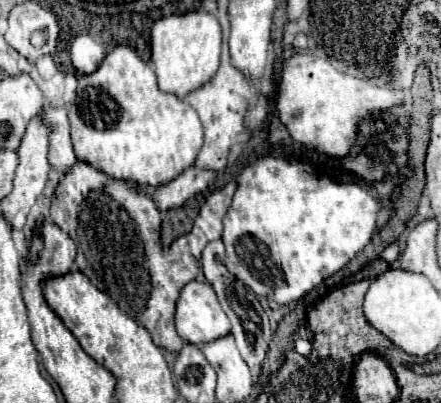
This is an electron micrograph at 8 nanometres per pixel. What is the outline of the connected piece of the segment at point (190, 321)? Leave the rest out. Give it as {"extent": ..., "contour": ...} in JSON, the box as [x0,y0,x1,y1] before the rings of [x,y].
{"extent":[175,281,231,345],"contour":[[[189,281],[181,289],[181,295],[177,299],[177,311],[175,311],[175,327],[177,327],[177,333],[181,335],[181,339],[185,343],[193,343],[193,345],[203,345],[203,343],[215,341],[215,339],[231,333],[229,319],[227,319],[225,311],[221,309],[221,303],[217,301],[213,287],[207,281],[205,283]]]}

